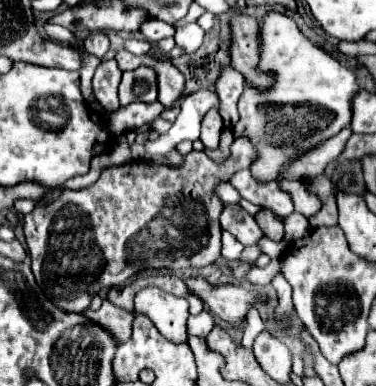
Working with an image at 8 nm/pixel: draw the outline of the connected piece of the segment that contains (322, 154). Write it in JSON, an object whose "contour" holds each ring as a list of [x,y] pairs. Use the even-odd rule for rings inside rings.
{"contour":[[[344,127],[336,137],[324,141],[314,151],[306,153],[304,157],[300,157],[284,173],[284,179],[312,179],[312,177],[322,175],[328,169],[328,165],[332,165],[336,161],[336,157],[342,153],[344,143],[348,141],[350,135],[352,135],[352,129],[350,127]]]}

